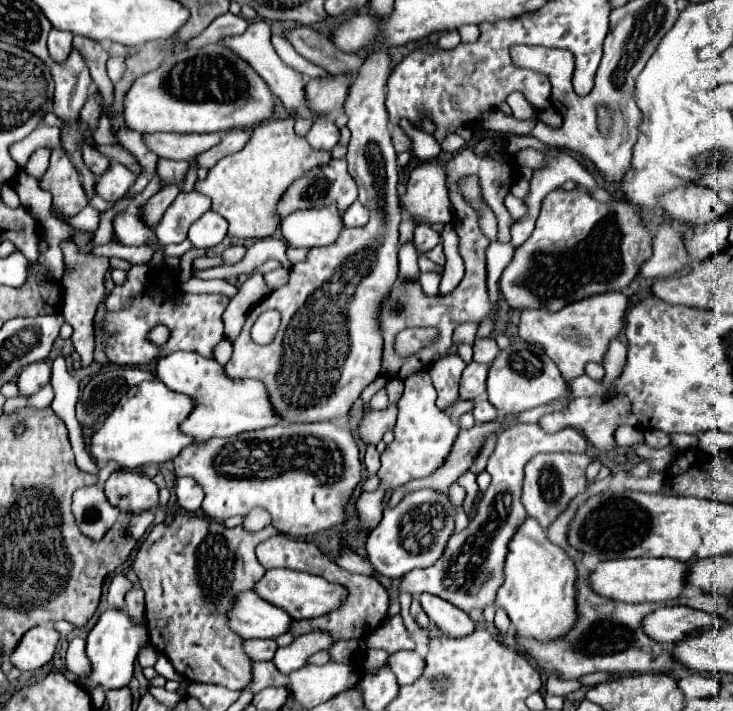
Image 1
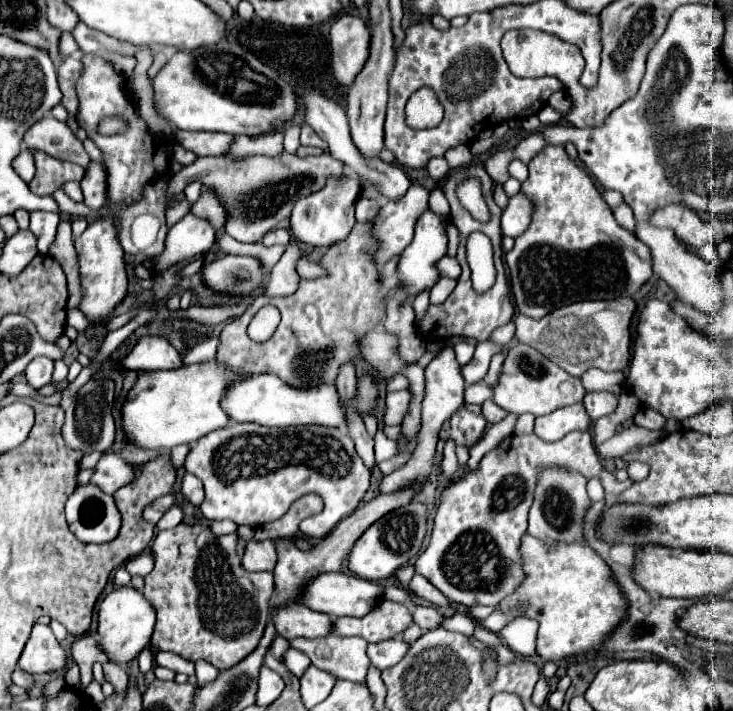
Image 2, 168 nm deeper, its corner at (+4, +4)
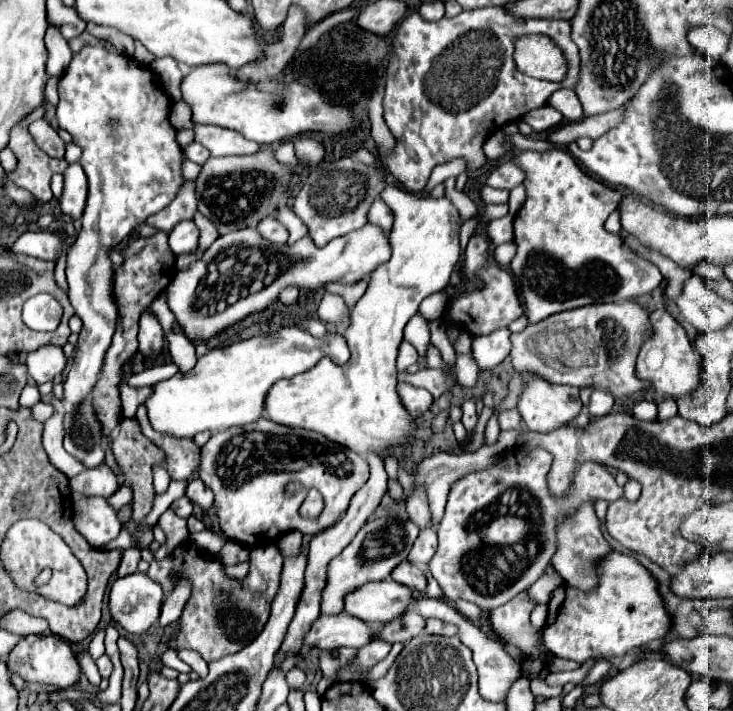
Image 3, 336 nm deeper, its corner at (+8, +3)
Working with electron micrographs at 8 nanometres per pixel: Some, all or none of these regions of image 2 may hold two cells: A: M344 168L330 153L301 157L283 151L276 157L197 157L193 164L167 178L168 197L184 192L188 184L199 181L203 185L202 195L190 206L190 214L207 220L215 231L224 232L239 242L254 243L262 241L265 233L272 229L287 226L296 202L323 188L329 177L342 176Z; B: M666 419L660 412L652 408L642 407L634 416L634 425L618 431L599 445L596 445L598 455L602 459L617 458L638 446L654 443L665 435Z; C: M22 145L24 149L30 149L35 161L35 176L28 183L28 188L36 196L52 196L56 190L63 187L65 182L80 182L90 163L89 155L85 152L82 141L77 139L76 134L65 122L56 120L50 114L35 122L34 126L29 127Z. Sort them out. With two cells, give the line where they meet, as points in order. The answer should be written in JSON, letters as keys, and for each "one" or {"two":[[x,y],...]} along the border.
{"A":{"two":[[203,187],[206,187],[220,201],[226,213],[223,231]]},"B":{"two":[[634,425],[649,429],[663,431]]},"C":{"two":[[30,149],[41,149],[59,159],[77,163],[84,169]]}}

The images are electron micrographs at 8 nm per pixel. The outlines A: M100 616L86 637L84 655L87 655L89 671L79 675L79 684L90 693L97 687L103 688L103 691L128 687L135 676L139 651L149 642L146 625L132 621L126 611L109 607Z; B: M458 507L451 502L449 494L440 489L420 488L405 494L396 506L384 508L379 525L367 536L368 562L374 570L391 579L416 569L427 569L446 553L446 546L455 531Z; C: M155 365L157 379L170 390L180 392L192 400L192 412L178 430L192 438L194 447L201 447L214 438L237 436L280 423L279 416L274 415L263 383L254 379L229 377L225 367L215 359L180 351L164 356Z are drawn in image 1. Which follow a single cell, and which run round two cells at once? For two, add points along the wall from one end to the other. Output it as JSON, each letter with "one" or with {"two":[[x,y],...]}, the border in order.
{"A":"one","B":"one","C":"one"}

